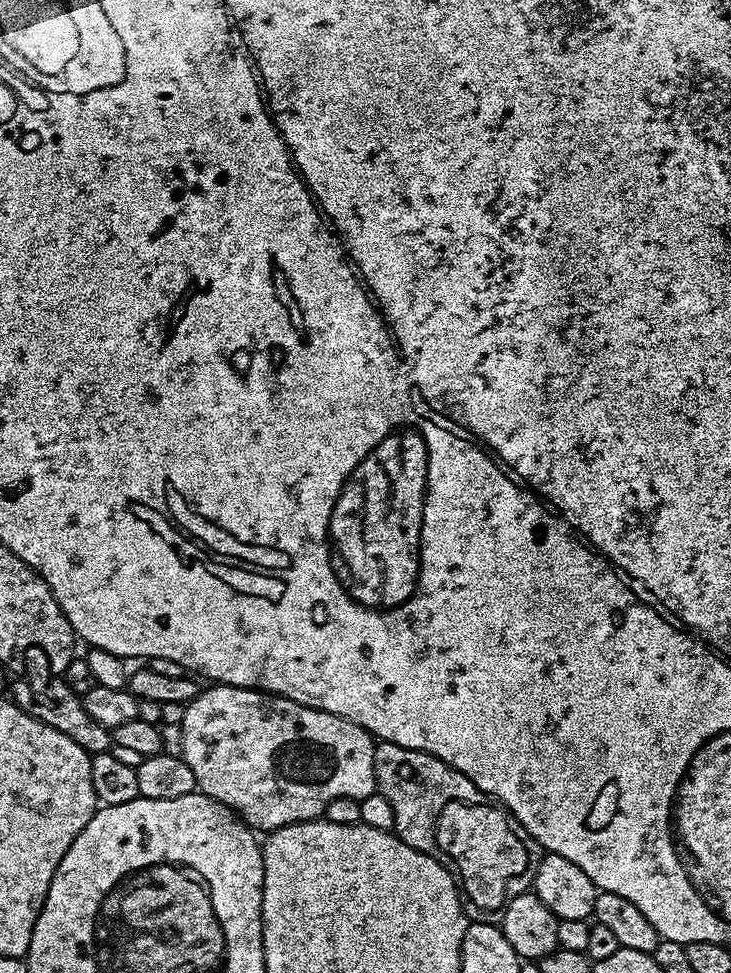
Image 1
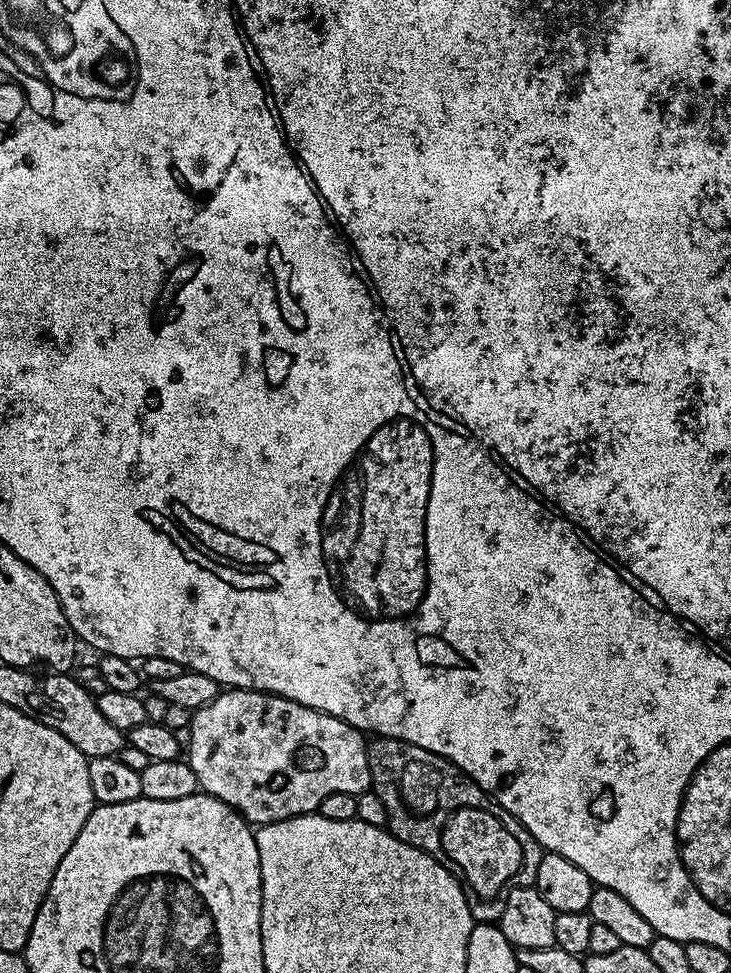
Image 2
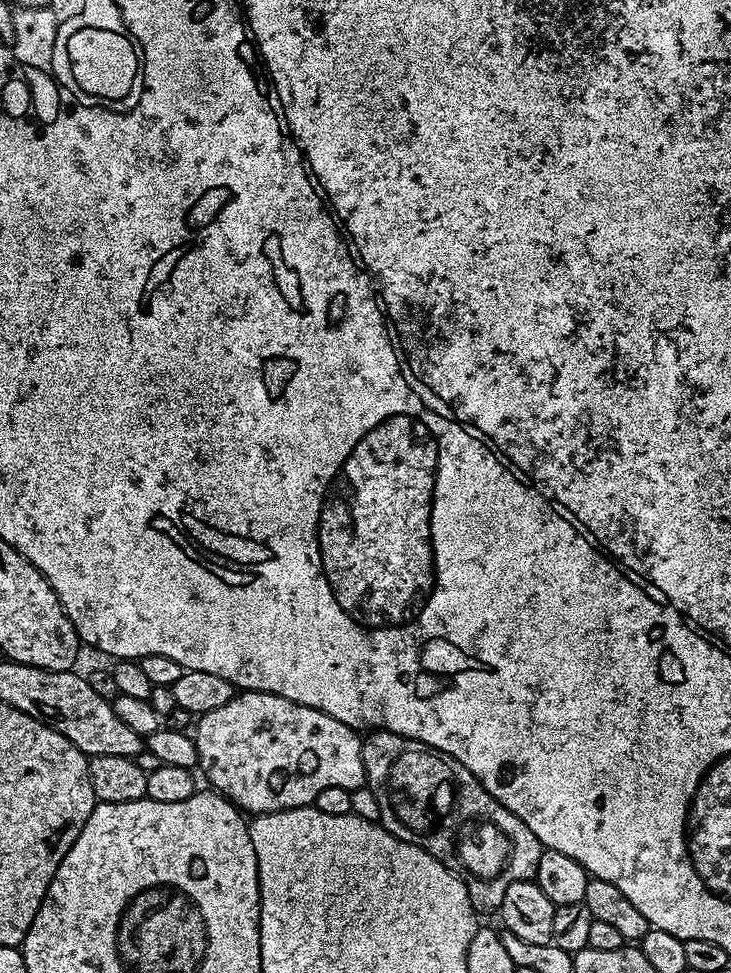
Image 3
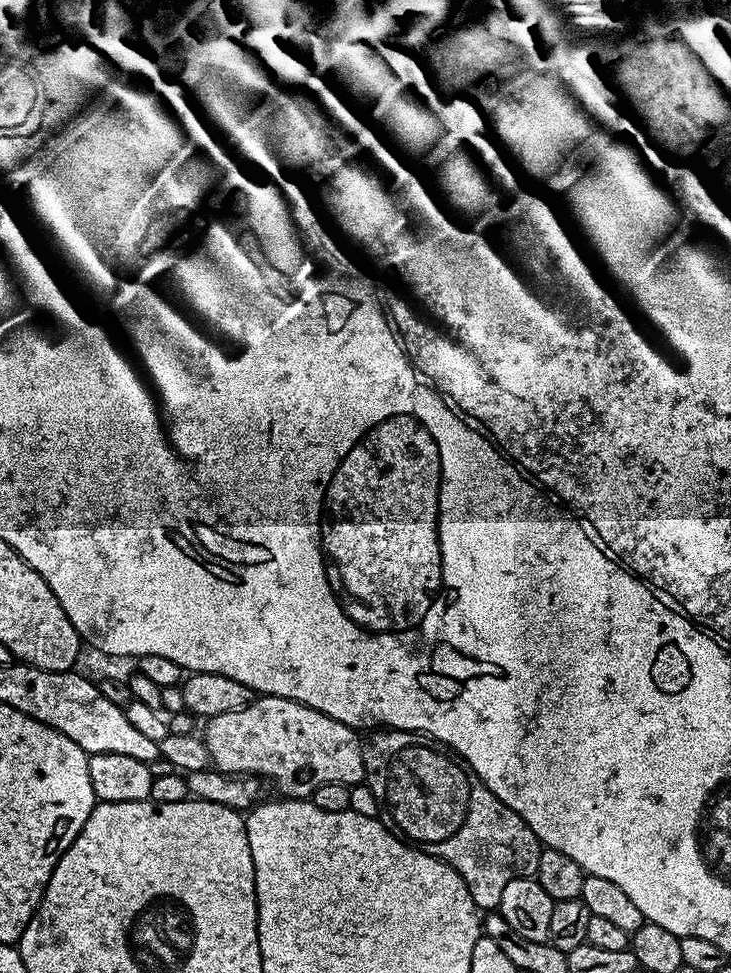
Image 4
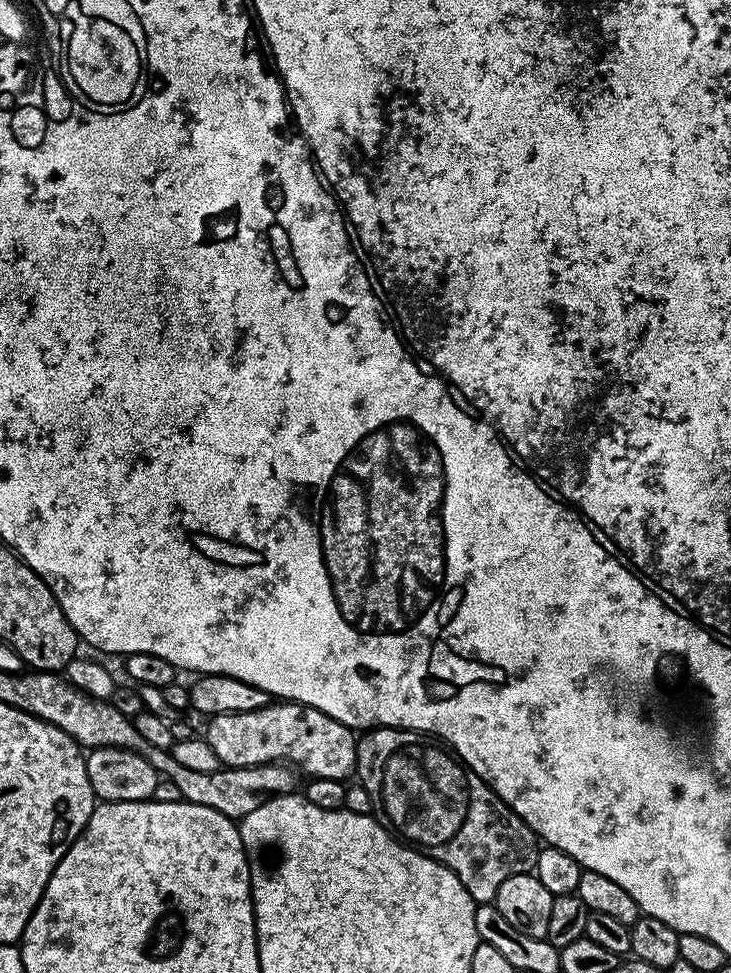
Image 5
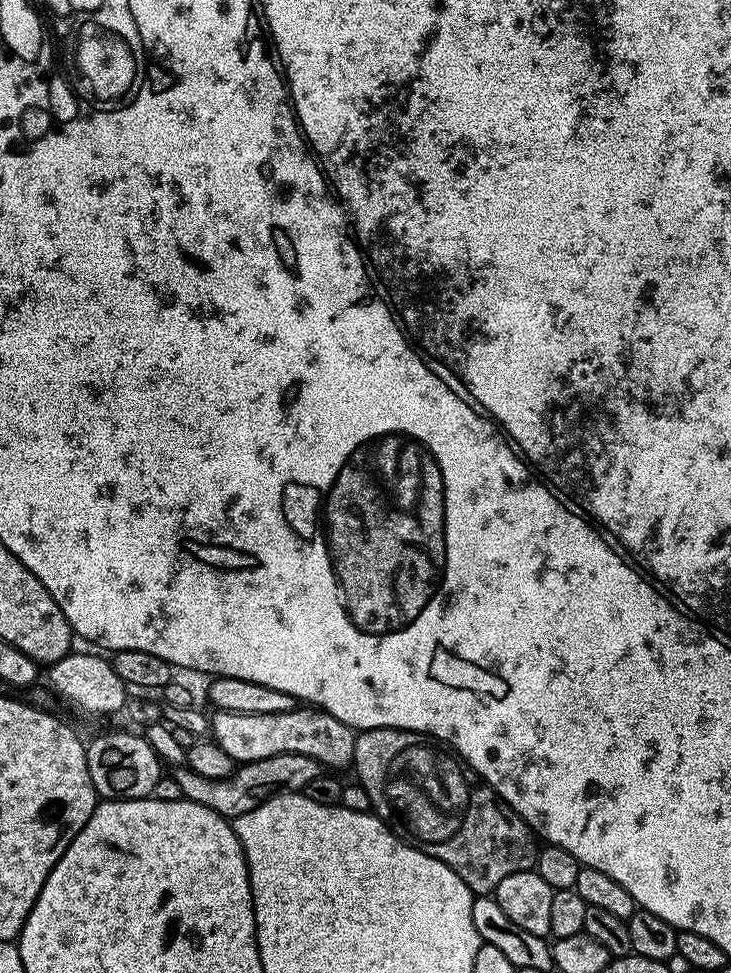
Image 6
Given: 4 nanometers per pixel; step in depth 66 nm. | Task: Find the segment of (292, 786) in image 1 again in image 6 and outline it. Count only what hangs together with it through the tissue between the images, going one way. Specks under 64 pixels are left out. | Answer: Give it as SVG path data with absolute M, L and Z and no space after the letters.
M297 706L292 712L279 712L278 714L238 714L237 712L213 711L210 716L210 736L219 748L226 750L226 754L230 754L230 758L237 762L261 760L262 758L270 758L274 754L306 754L310 758L314 758L325 769L336 770L332 768L344 768L352 764L352 759L354 758L354 742L356 741L357 733L353 729L347 728L342 722L338 722L338 718L334 718L329 712L317 710L312 706Z

